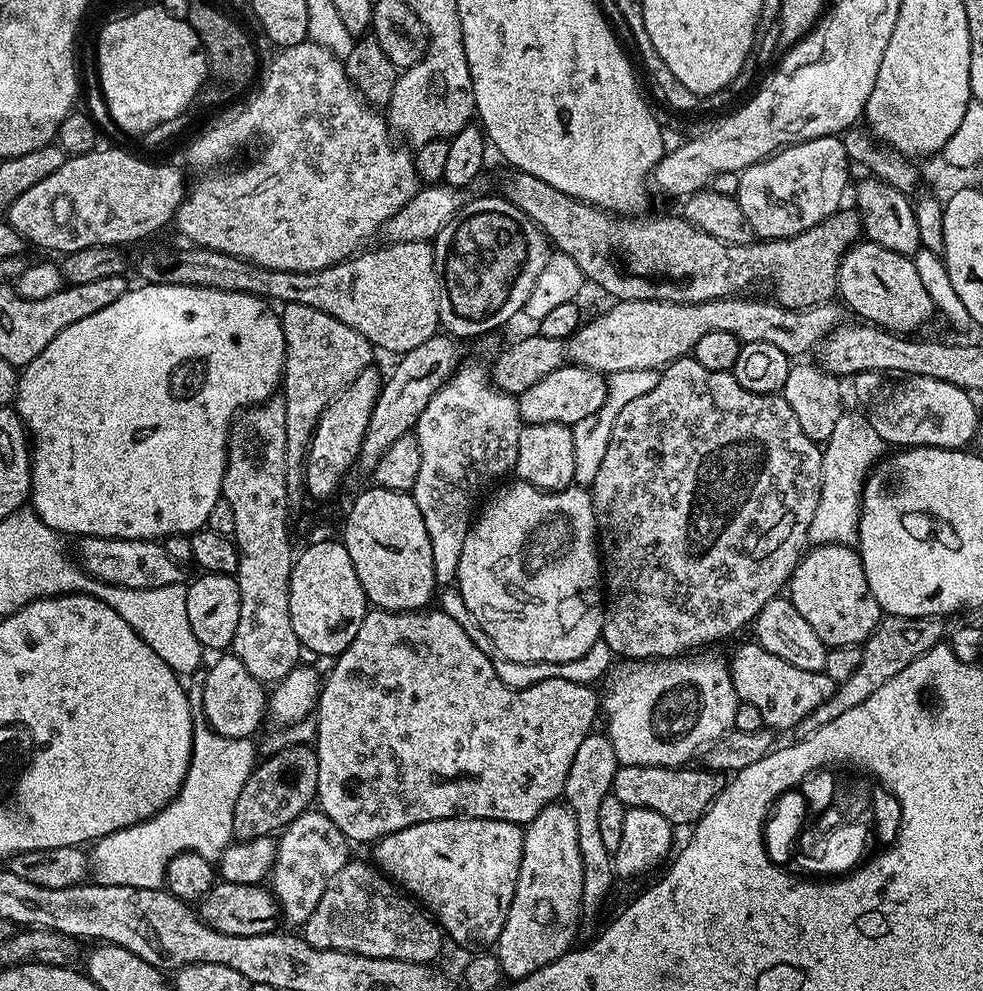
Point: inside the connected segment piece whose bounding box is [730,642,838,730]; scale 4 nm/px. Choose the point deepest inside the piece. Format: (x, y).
(783, 694)

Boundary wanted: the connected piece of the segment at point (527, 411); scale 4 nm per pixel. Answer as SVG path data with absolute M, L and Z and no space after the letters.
M565 363L563 368L554 370L542 378L542 382L534 382L530 390L523 392L519 398L520 419L524 424L566 424L582 422L582 418L590 418L606 400L608 381L603 375L589 368L580 368L576 364Z

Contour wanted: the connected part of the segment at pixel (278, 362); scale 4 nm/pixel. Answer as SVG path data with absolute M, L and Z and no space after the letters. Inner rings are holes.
M144 282L139 286L141 288L133 287L126 294L122 294L122 298L118 298L118 302L110 302L110 306L106 306L106 310L98 310L98 314L90 314L90 318L82 318L82 322L74 322L74 326L66 326L66 330L62 330L62 334L58 334L54 338L54 342L50 342L50 346L46 346L46 350L42 350L42 354L38 354L38 358L34 358L29 364L23 365L22 371L19 373L16 382L14 407L20 421L24 423L25 429L30 433L30 459L32 461L30 508L39 520L46 522L46 526L52 528L53 533L69 532L72 538L101 536L102 538L154 540L200 531L207 525L210 518L210 509L214 506L214 502L222 499L222 478L224 477L226 458L228 457L228 430L232 427L234 417L241 410L251 408L253 404L262 404L265 400L271 400L273 396L277 395L278 389L281 387L284 375L284 331L280 325L279 315L275 311L271 312L267 308L269 305L261 297L246 292L227 292L224 289L198 288L182 284L166 285Z

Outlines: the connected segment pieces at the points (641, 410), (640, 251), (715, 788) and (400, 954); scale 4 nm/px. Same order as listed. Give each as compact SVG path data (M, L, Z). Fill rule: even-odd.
M693 358L673 360L660 372L660 381L654 390L646 390L646 394L634 398L634 402L626 402L614 422L606 458L602 458L602 466L598 466L598 474L590 486L598 551L602 557L602 588L606 593L602 639L610 646L613 657L625 656L623 659L628 662L676 658L703 649L700 648L703 644L724 640L747 624L749 627L762 606L785 591L796 563L806 551L810 522L814 522L814 510L818 510L823 457L821 445L806 438L798 418L794 418L794 410L790 410L790 402L786 402L783 395L754 394L746 390L746 386L738 386L731 371L708 370Z
M515 170L509 173L504 180L503 199L518 206L518 210L522 210L530 222L540 227L555 251L566 254L566 258L574 258L585 281L592 283L593 280L602 291L609 292L616 300L665 300L675 304L701 304L707 300L735 297L751 284L772 284L775 303L784 308L817 308L819 304L829 303L837 295L836 279L840 259L861 239L864 231L859 211L855 207L842 206L818 222L818 226L810 226L810 230L797 236L787 236L785 240L757 239L751 244L727 244L718 238L710 238L706 230L698 230L698 226L680 214L617 214L598 208L595 204L588 204L585 200L575 200L570 194L562 194L562 190L554 190L550 182L542 182L542 178L534 178L534 174Z
M621 764L614 774L610 795L618 798L618 802L622 802L627 809L658 810L658 814L662 814L662 818L666 818L674 826L695 825L716 800L722 787L722 780L711 770L692 767L651 768L645 764Z
M352 858L349 859L346 866L342 866L342 870L338 870L336 877L326 886L326 894L322 894L318 906L314 906L314 914L310 914L310 918L302 926L304 940L307 944L315 948L329 948L330 950L338 950L339 952L353 952L366 958L392 958L394 960L414 962L415 964L432 964L435 961L435 956L440 952L440 936L442 940L442 929L440 925L436 923L435 919L413 897L401 891L379 868L373 866L371 863L368 864L363 864L362 861Z

